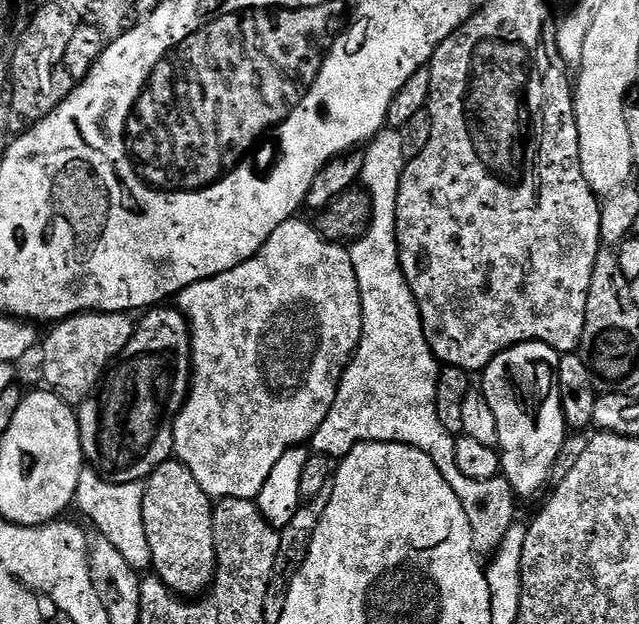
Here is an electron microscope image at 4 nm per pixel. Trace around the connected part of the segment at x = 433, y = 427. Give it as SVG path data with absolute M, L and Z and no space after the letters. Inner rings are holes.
M383 129L374 139L369 140L367 150L364 152L360 186L369 193L373 219L369 222L365 236L348 248L351 265L355 265L355 277L359 281L363 329L357 352L341 378L337 396L331 405L331 413L327 413L323 425L319 425L319 429L313 434L311 447L316 454L329 455L334 461L344 459L345 454L360 443L402 443L427 453L431 461L435 461L435 469L439 469L445 480L453 484L455 493L467 513L467 521L471 521L473 552L476 553L478 560L488 561L499 549L503 537L507 537L507 529L511 529L518 518L518 500L513 494L513 486L504 477L488 479L484 483L471 481L471 477L464 475L459 470L459 464L455 462L457 439L450 431L443 429L443 421L439 421L437 412L439 360L427 345L421 314L409 288L409 282L405 280L401 258L397 252L397 198L399 181L407 162L405 139L401 135L404 134L400 130Z

